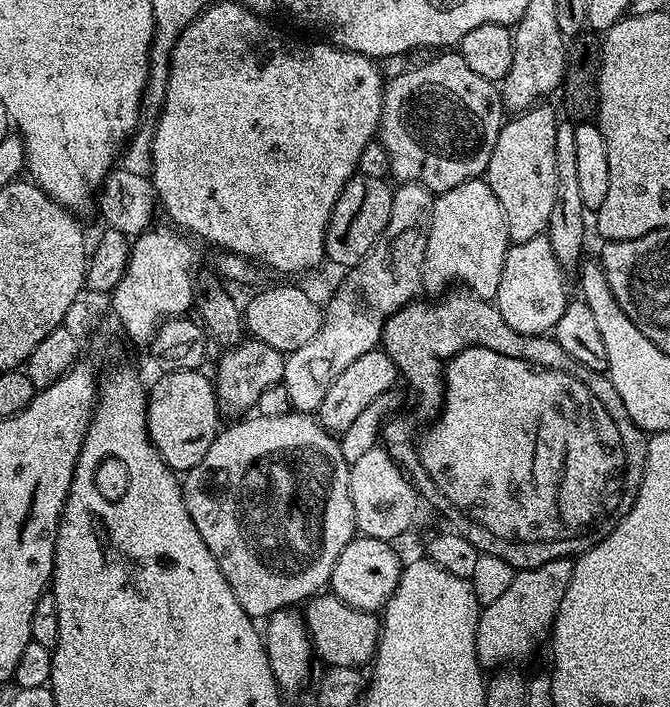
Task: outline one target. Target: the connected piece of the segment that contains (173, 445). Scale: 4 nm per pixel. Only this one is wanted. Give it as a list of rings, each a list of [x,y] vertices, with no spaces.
[[[203,371],[194,372],[164,372],[156,380],[156,385],[147,389],[148,393],[148,433],[152,444],[162,454],[162,458],[177,474],[187,474],[191,468],[198,466],[202,458],[206,458],[206,450],[214,442],[218,431],[216,412],[218,401],[213,381],[203,376]]]

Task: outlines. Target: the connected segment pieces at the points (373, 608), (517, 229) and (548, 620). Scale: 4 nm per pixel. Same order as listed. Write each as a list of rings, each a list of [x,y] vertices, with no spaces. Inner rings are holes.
[[[363,534],[353,536],[346,550],[338,554],[338,562],[334,562],[332,567],[331,595],[358,610],[379,613],[394,594],[400,581],[402,559],[400,560],[399,554],[392,548],[395,547],[386,540],[370,538]]]
[[[541,102],[505,119],[498,142],[494,142],[486,179],[490,190],[494,190],[494,198],[498,198],[498,206],[502,206],[512,244],[530,242],[530,238],[547,233],[550,214],[554,210],[554,194],[558,191],[558,174],[554,170],[557,123],[555,110],[548,102]]]
[[[559,556],[550,562],[542,562],[537,568],[517,571],[510,586],[494,602],[483,605],[484,613],[475,621],[476,660],[481,669],[495,670],[505,662],[520,662],[516,660],[526,659],[536,644],[543,640],[545,643],[562,606],[566,586],[572,577],[572,566],[569,557]]]

